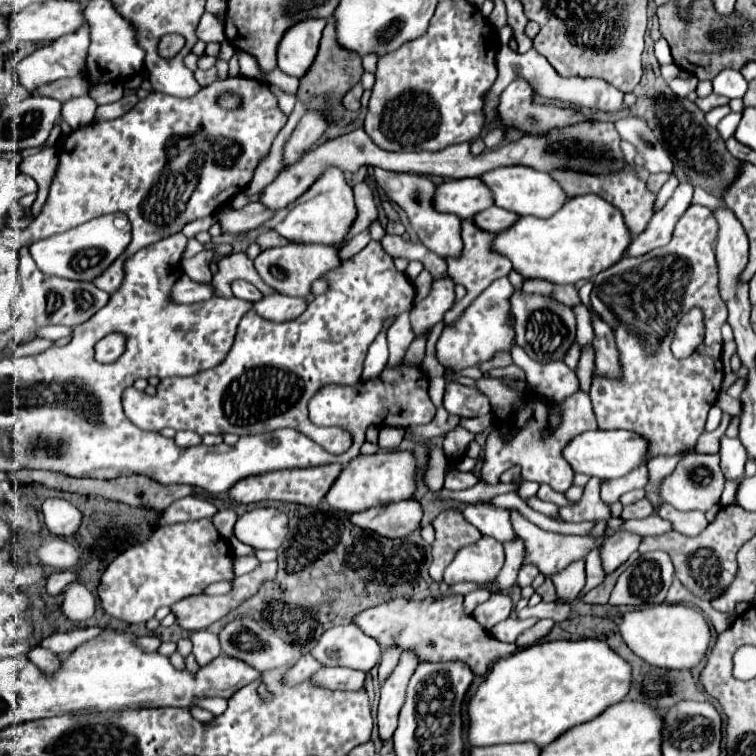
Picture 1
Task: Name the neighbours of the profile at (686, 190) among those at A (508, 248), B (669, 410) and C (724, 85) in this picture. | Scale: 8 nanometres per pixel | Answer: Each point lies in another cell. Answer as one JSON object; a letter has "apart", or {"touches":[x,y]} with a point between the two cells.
{"A":{"touches":[627,247]},"B":{"touches":[663,245]},"C":"apart"}

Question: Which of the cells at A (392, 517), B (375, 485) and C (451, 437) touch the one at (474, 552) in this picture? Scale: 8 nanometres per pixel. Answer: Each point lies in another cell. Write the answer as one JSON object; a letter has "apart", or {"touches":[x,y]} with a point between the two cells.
{"A":"apart","B":"apart","C":"apart"}

